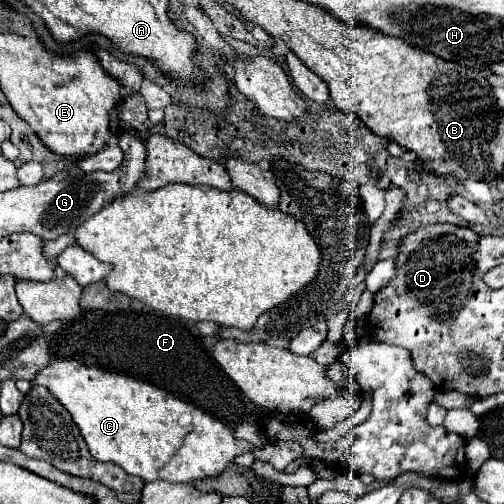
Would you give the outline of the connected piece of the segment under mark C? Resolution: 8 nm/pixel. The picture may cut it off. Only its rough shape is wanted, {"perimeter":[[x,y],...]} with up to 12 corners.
{"perimeter":[[55,359],[31,385],[97,461],[191,483],[253,449],[169,391]]}

